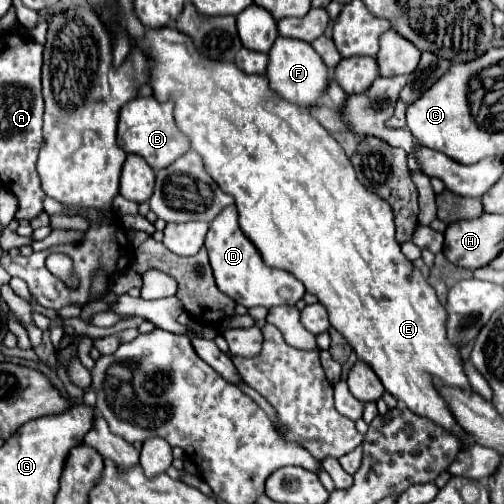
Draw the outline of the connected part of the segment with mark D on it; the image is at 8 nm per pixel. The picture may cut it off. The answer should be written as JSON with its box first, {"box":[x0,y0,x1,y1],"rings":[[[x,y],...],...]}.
{"box":[206,205,306,309],"rings":[[[228,205],[210,223],[210,229],[206,233],[206,251],[210,257],[210,265],[212,265],[218,289],[228,297],[232,297],[238,305],[244,305],[244,307],[262,305],[268,309],[276,305],[296,305],[306,293],[306,287],[292,273],[264,265],[260,251],[242,233],[238,225],[236,205]]]}

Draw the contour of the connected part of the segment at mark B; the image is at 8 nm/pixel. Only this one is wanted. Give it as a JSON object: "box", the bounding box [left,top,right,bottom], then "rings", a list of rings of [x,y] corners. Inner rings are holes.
{"box":[118,97,190,169],"rings":[[[138,97],[138,99],[128,101],[120,109],[120,119],[118,119],[120,149],[126,153],[144,157],[152,169],[164,169],[172,165],[172,161],[176,161],[180,155],[184,155],[190,149],[188,139],[180,133],[180,129],[174,123],[172,109],[174,109],[172,101],[160,103],[154,97]]]}

